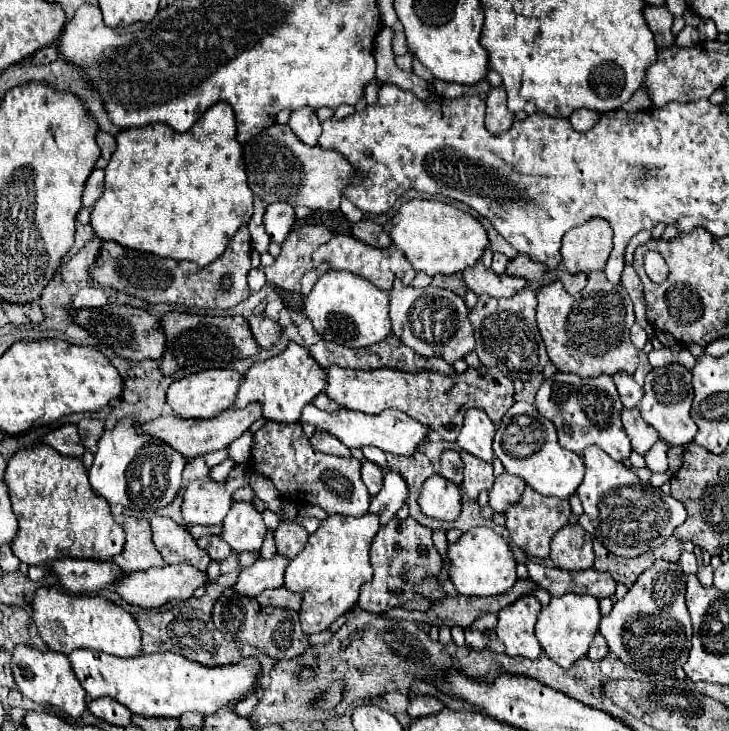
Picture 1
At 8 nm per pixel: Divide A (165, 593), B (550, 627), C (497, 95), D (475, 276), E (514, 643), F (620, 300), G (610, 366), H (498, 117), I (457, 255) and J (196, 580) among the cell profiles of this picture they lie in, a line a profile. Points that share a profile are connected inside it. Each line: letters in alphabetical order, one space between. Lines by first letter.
A J
B
C H
D
E
F G
I

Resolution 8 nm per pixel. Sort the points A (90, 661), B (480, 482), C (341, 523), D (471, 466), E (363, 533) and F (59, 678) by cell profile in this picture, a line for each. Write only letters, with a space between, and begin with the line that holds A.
A
B D
C E
F

